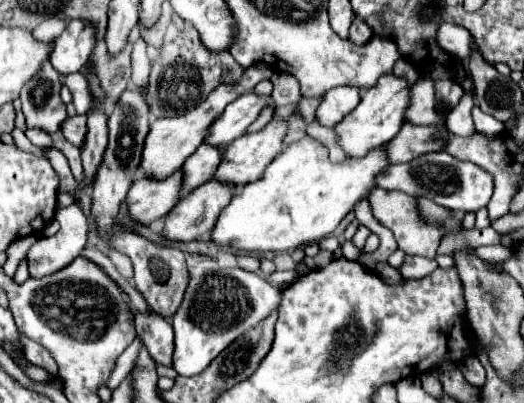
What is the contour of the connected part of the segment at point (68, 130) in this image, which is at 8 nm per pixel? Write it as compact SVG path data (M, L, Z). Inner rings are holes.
M84 116L68 118L66 124L62 126L62 134L64 134L66 140L72 142L74 146L82 146L82 144L84 144L86 132L88 132L88 126L86 126L86 118L84 118Z

